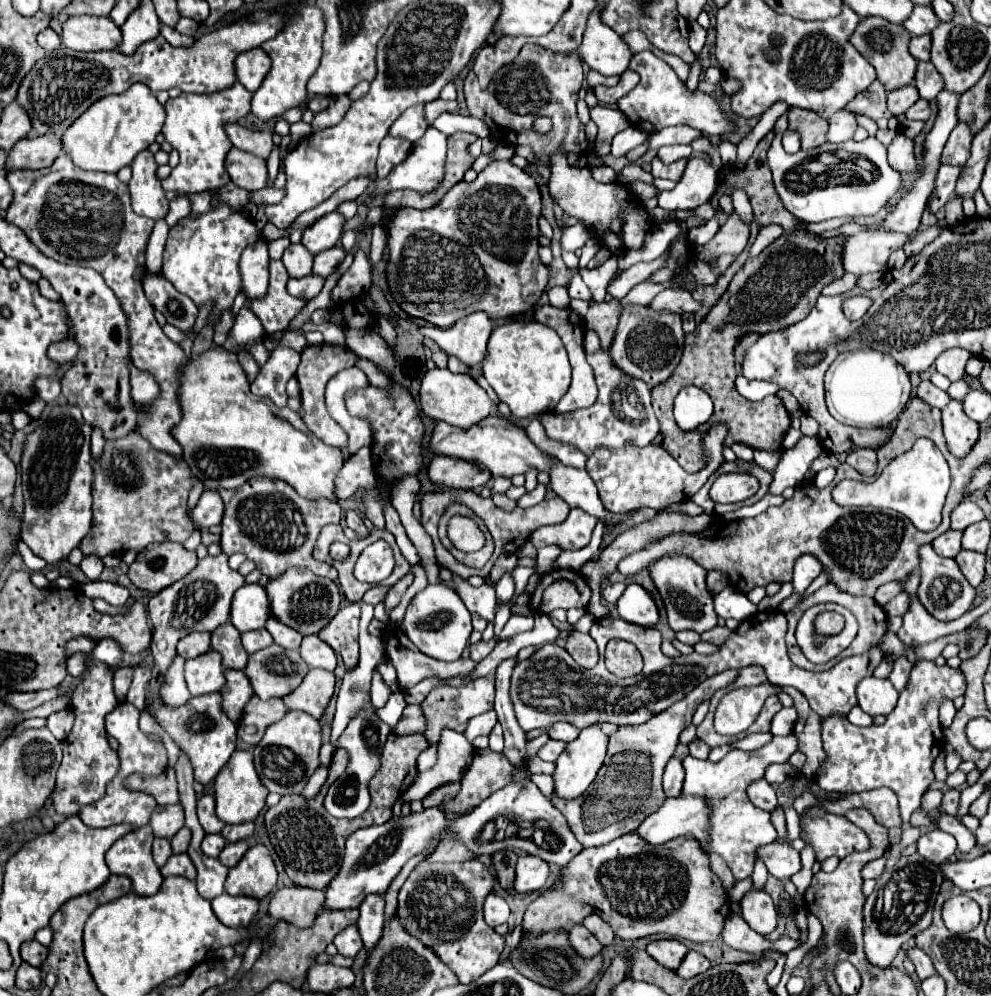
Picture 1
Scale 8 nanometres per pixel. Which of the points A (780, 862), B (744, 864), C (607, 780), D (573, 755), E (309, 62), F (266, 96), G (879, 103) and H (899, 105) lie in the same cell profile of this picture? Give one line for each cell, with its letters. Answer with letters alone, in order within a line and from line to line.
A
B
C
D
E F
G
H

